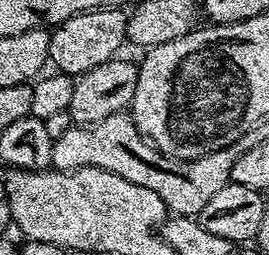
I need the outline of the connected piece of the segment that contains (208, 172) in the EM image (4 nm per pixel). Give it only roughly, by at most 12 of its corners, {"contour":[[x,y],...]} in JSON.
{"contour":[[110,115],[52,143],[51,168],[105,169],[196,217],[236,157],[173,161]]}

